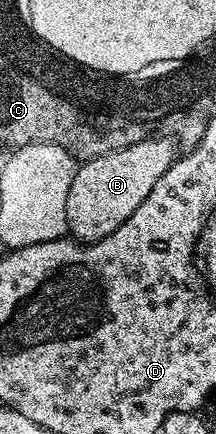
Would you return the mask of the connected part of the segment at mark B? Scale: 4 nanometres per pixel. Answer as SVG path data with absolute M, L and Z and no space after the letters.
M155 140L77 169L71 188L67 191L66 222L72 239L80 240L82 244L94 244L97 240L107 238L107 234L119 230L119 226L123 226L123 222L127 222L127 218L139 210L143 198L151 194L155 182L167 174L177 157L168 141Z

